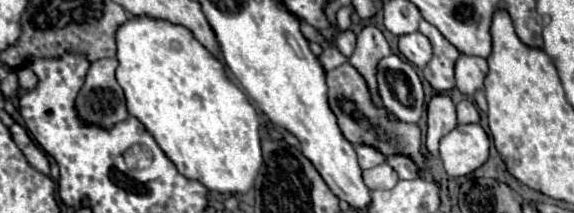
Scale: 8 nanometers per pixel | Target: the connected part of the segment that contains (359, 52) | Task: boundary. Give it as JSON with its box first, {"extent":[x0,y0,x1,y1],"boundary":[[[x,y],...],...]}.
{"extent":[350,24,390,108],"boundary":[[[372,24],[364,26],[364,30],[358,32],[358,44],[350,58],[350,64],[362,74],[362,78],[368,84],[370,96],[374,98],[374,106],[384,108],[380,102],[380,96],[376,92],[376,66],[382,58],[390,56],[390,46],[380,30],[376,30]]]}

